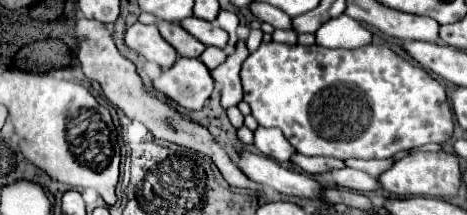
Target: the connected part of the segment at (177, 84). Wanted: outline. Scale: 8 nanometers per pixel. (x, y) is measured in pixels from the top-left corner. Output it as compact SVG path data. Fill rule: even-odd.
M177 58L177 62L165 70L153 86L181 104L187 112L193 112L201 110L205 100L211 96L213 78L199 58Z

